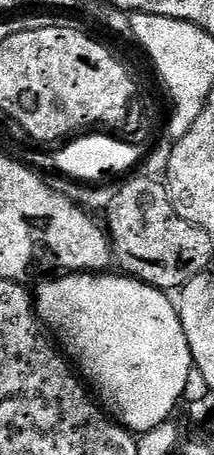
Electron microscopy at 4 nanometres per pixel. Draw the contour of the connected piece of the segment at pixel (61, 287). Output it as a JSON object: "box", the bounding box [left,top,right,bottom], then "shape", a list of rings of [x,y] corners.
{"box":[34,272,194,436],"shape":[[[64,272],[61,275],[34,290],[36,316],[90,387],[99,405],[136,436],[169,421],[176,405],[181,405],[186,380],[194,369],[190,344],[186,344],[186,332],[182,332],[180,312],[173,299],[171,302],[168,299],[171,297],[163,290],[116,272]]]}

